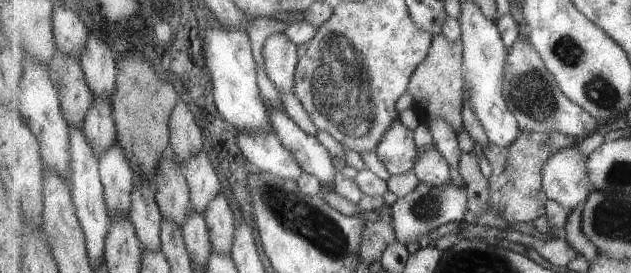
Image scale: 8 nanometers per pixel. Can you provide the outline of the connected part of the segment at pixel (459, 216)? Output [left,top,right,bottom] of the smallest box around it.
[392,183,468,245]

